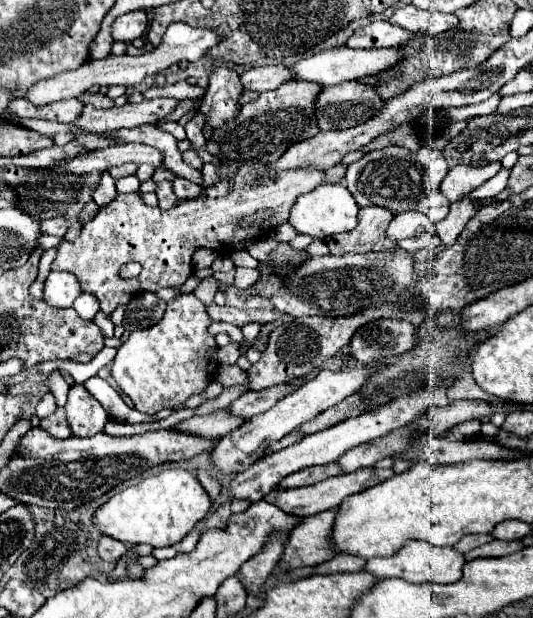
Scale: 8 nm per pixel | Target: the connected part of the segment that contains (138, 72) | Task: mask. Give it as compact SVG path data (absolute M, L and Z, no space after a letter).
M171 24L167 28L165 36L163 36L163 42L151 54L143 54L143 56L107 56L103 60L87 60L77 70L63 72L63 74L59 74L55 78L49 78L45 82L35 84L27 92L25 98L29 102L33 102L35 106L43 106L43 104L75 98L75 96L83 94L85 90L89 90L93 84L99 84L99 86L127 86L129 88L129 86L135 86L139 82L143 82L145 76L159 74L159 72L167 70L171 64L177 64L181 60L187 60L187 62L199 60L205 54L205 50L213 48L215 44L219 44L219 34L215 30L191 28L187 24Z

